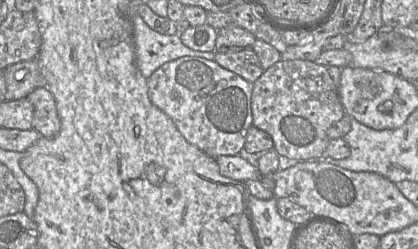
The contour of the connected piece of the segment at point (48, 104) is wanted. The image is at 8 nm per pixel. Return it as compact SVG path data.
M38 87L26 97L33 105L32 129L44 138L55 137L61 127L54 96L46 87Z

